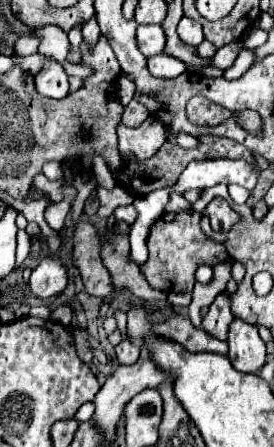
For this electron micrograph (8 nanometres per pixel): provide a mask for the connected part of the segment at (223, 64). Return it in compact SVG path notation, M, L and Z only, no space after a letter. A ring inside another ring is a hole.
M237 39L237 41L231 41L231 43L223 45L223 47L219 47L219 49L217 49L217 53L215 53L215 57L213 57L213 65L225 71L227 67L231 67L231 65L233 65L233 61L237 59L237 55L239 55L239 49L241 49L241 47L243 47L243 45L241 45L241 41L239 41L239 39Z

